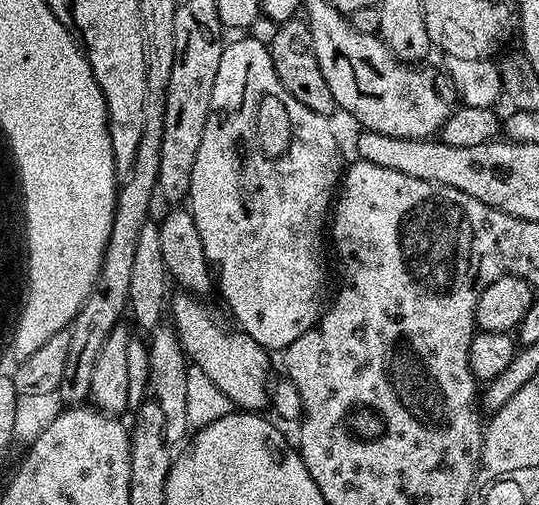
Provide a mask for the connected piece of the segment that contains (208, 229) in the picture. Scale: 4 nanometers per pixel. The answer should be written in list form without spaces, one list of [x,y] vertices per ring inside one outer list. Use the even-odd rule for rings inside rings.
[[[243,35],[240,41],[226,46],[221,55],[221,67],[217,67],[217,83],[213,83],[213,99],[209,119],[205,123],[205,131],[201,135],[201,147],[197,147],[197,163],[193,163],[193,179],[187,192],[189,198],[189,212],[195,229],[203,244],[203,250],[208,262],[217,270],[217,285],[223,288],[224,297],[231,303],[235,311],[238,328],[268,351],[282,351],[293,343],[293,339],[303,333],[305,326],[316,316],[315,296],[319,293],[319,284],[323,281],[323,269],[319,266],[319,240],[325,237],[325,218],[333,205],[333,198],[337,193],[337,186],[341,181],[341,165],[339,169],[339,141],[331,130],[328,118],[309,111],[277,79],[277,71],[273,67],[271,50],[253,38]]]

